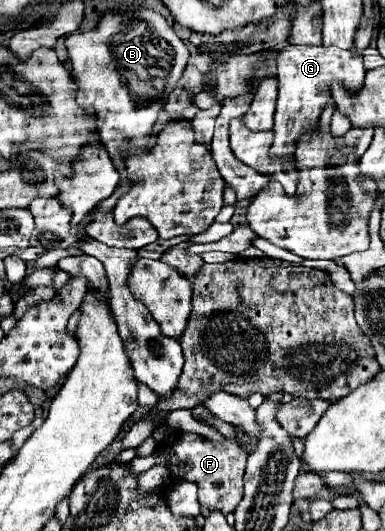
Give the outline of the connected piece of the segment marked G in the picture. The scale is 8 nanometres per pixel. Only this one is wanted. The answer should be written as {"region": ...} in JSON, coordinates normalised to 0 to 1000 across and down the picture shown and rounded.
{"region":[[[756,87],[730,90],[719,105],[719,151],[725,151],[725,185],[709,237],[709,275],[699,282],[704,298],[725,305],[756,305],[771,282],[771,260],[818,245],[839,203],[855,192],[855,162],[865,151],[881,151],[906,173],[932,173],[948,151],[943,105],[844,87]]]}

